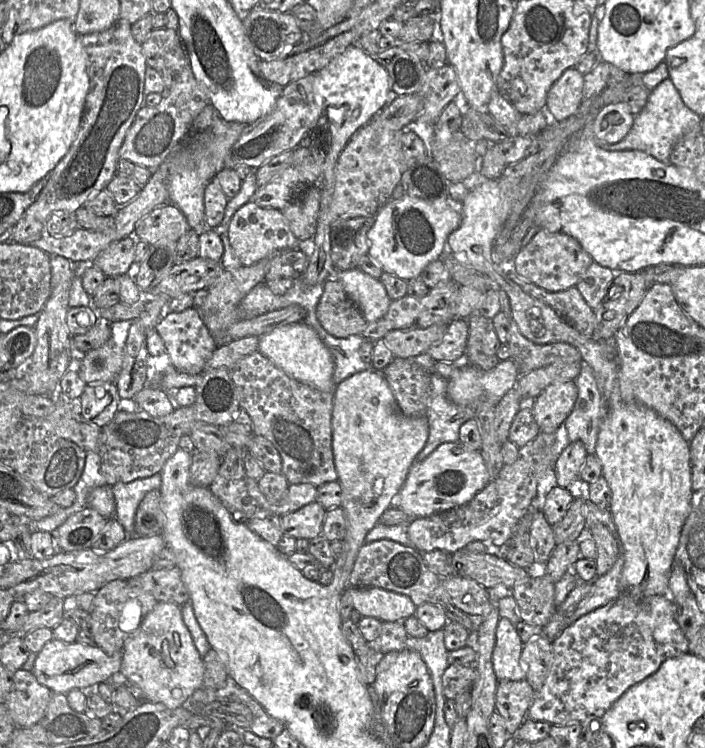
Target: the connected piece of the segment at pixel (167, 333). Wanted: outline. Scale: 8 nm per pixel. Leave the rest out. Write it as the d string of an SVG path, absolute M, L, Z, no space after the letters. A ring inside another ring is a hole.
M191 307L182 312L166 311L155 329L163 340L170 364L176 370L192 375L202 374L217 345L196 308Z

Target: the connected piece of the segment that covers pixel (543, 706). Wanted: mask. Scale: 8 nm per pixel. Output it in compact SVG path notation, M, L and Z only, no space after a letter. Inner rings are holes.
M620 595L563 629L552 641L552 665L542 688L535 692L527 718L567 725L602 718L631 686L654 674L668 658L689 652L689 640L676 620L676 605L669 595Z

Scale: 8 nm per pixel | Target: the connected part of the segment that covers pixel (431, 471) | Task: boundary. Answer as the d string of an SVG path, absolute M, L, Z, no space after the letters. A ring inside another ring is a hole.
M460 441L446 442L423 461L413 463L394 506L413 518L427 517L468 503L489 482L480 451L468 449Z

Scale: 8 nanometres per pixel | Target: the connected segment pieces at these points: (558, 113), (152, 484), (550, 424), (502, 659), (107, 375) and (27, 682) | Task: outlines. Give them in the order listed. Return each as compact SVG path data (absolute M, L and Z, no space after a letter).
M576 67L568 68L551 86L546 101L547 110L556 121L562 121L577 112L583 96L584 75Z
M161 474L111 486L115 498L114 517L124 527L127 537L134 533L135 514L144 496L161 487Z
M574 381L557 382L545 388L528 406L540 431L554 433L567 419L578 396Z
M500 618L492 653L493 670L499 681L526 678L526 669L521 660L523 645L515 625L507 618Z
M111 339L99 348L83 354L78 360L78 373L86 384L115 382L123 364L124 351L115 347Z
M19 669L14 673L12 690L5 700L16 728L38 723L47 708L52 691L40 684L32 671Z

